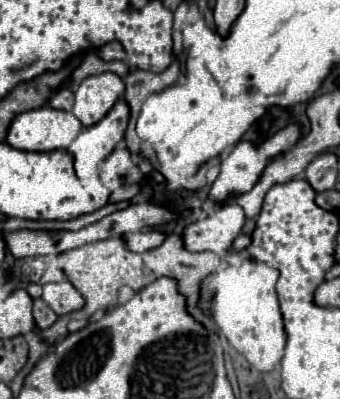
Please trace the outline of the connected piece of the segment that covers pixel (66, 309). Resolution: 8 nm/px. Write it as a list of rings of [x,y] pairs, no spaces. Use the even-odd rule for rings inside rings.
[[[62,280],[62,282],[56,282],[56,284],[46,284],[46,286],[44,286],[42,300],[44,300],[58,316],[76,312],[76,310],[80,310],[80,308],[86,304],[84,296],[82,296],[68,280]]]

